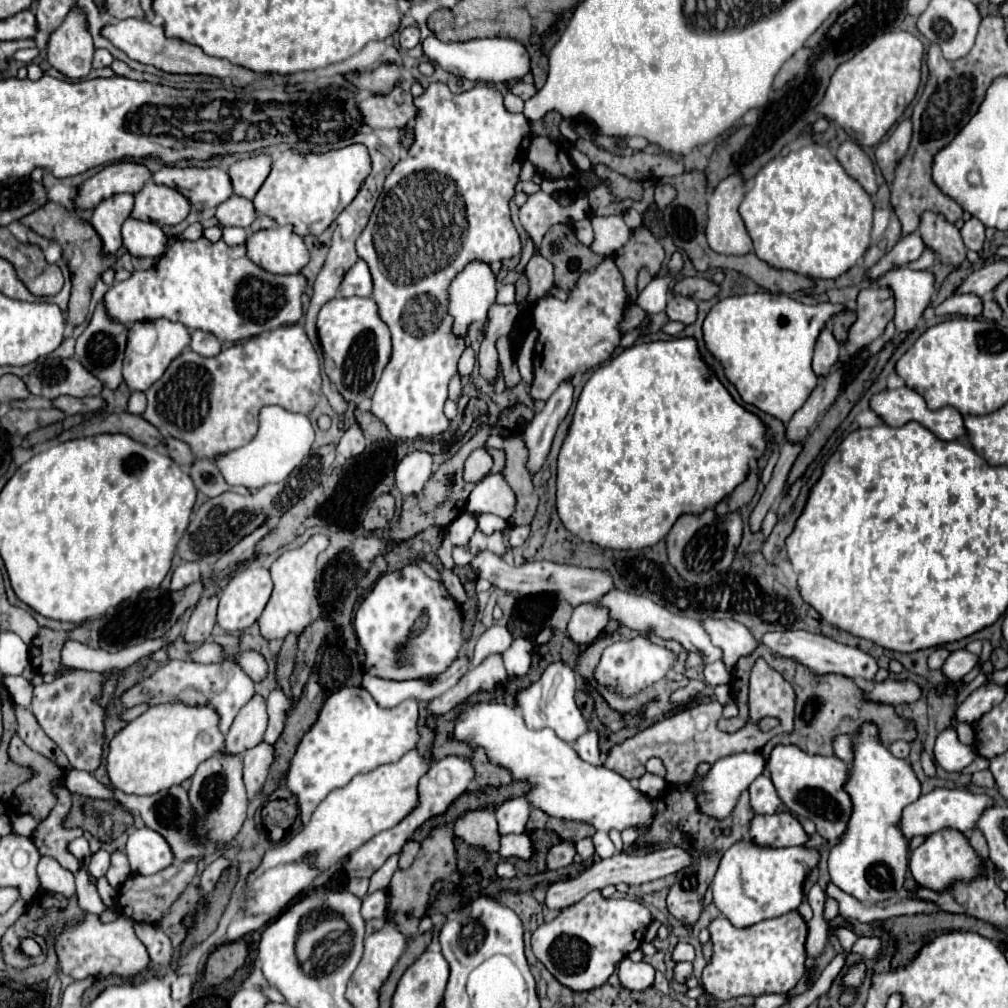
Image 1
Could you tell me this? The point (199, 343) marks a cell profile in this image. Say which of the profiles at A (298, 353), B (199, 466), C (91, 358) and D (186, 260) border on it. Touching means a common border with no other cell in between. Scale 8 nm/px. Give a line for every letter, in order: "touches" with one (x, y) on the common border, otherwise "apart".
A: touches (205, 355)
B: apart
C: apart
D: touches (210, 333)

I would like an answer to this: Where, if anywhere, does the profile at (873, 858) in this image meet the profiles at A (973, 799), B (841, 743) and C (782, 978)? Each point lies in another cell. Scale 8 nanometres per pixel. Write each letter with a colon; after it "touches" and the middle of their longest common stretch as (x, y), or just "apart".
A: touches (901, 819)
B: touches (852, 750)
C: apart

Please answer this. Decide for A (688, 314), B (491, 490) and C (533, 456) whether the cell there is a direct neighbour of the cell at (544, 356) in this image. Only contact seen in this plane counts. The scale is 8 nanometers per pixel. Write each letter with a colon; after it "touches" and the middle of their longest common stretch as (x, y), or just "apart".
A: apart
B: apart
C: touches (556, 389)

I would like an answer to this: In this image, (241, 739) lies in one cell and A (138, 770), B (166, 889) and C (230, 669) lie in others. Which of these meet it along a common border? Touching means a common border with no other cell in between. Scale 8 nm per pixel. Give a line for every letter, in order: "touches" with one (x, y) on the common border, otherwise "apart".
A: touches (224, 742)
B: apart
C: touches (238, 712)

